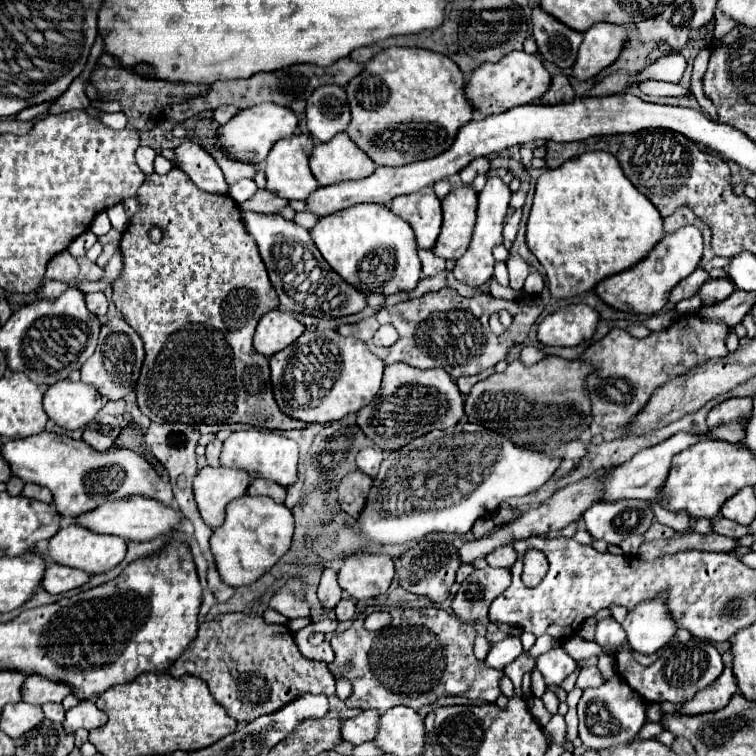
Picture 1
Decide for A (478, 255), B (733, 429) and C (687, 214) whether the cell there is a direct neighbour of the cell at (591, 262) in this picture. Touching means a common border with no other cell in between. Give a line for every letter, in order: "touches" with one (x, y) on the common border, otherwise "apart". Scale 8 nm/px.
A: apart
B: apart
C: touches (662, 225)

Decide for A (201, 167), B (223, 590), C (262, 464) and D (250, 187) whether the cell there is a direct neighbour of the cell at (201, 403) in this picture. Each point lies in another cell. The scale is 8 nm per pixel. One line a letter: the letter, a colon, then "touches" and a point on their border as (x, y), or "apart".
A: touches (196, 184)
B: apart
C: touches (263, 429)
D: touches (234, 200)

